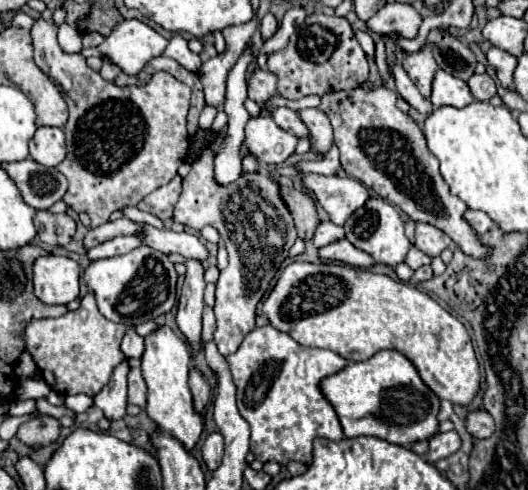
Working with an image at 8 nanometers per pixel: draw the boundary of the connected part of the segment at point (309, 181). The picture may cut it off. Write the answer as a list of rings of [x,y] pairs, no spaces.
[[[306,173],[302,175],[300,185],[306,193],[314,193],[316,201],[336,225],[344,225],[346,219],[368,201],[366,185],[352,177]]]

